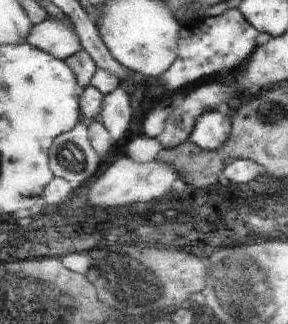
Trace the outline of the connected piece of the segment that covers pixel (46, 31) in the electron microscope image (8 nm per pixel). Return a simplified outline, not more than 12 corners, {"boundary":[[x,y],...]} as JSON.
{"boundary":[[45,19],[28,42],[66,61],[81,47],[74,28]]}

